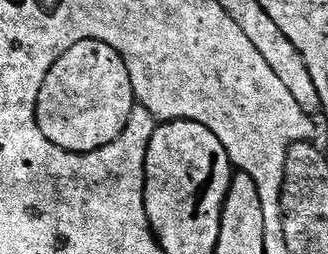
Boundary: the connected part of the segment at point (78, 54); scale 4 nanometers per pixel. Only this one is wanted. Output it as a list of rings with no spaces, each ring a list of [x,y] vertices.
[[[86,40],[61,54],[53,70],[45,74],[45,83],[37,94],[37,126],[61,150],[92,152],[109,146],[123,133],[135,107],[133,82],[129,82],[121,54],[105,42]]]

